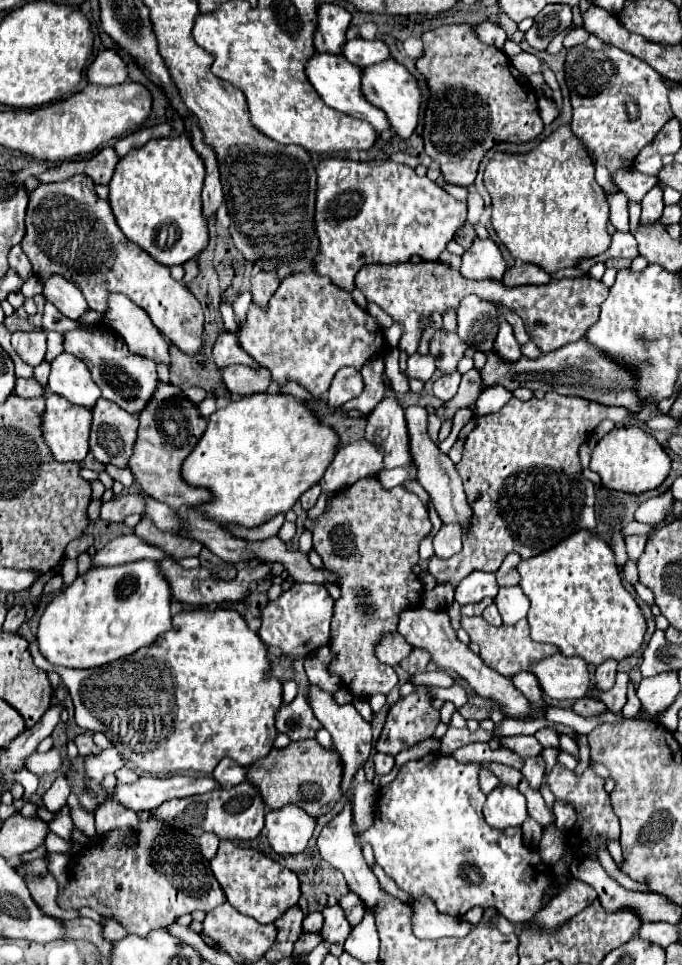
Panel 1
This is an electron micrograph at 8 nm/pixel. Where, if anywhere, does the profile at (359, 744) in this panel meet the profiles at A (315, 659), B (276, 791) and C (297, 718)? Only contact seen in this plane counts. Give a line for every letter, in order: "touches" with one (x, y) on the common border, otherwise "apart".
A: touches (320, 689)
B: touches (341, 769)
C: touches (312, 711)

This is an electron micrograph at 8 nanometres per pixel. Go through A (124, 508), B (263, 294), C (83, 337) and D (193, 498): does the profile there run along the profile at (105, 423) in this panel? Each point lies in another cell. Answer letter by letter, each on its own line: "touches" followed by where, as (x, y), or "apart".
A: apart
B: apart
C: touches (117, 405)
D: touches (135, 440)

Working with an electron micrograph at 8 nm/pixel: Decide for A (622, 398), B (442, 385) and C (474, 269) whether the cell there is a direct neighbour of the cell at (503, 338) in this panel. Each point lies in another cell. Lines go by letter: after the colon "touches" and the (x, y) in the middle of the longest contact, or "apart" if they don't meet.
A: touches (506, 359)
B: apart
C: apart

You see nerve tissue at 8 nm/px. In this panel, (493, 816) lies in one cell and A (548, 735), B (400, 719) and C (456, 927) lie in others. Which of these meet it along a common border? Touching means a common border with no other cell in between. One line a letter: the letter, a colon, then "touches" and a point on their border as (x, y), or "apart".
A: apart
B: apart
C: apart

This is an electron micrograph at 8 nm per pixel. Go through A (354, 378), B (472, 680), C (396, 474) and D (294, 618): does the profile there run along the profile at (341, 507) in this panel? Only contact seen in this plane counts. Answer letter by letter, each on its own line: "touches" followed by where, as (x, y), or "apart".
A: apart
B: touches (401, 612)
C: touches (383, 486)
D: touches (330, 623)

